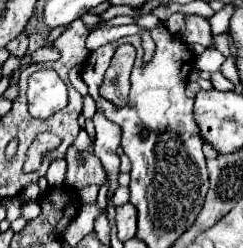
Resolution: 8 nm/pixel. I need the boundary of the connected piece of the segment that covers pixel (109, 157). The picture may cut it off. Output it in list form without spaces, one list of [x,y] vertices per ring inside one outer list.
[[[101,111],[95,113],[93,123],[95,123],[95,129],[97,129],[97,135],[95,135],[95,155],[103,163],[103,171],[105,171],[107,181],[109,181],[107,201],[111,203],[111,197],[113,197],[115,189],[119,187],[119,183],[117,183],[117,177],[119,177],[117,147],[119,147],[119,141],[121,141],[121,131],[119,131],[119,125],[107,121]]]

